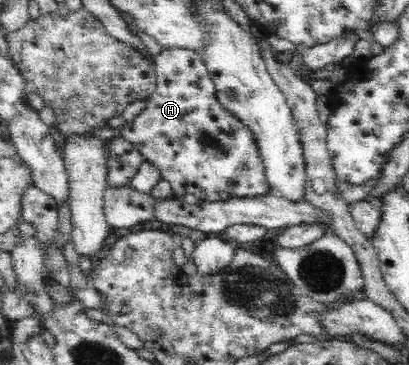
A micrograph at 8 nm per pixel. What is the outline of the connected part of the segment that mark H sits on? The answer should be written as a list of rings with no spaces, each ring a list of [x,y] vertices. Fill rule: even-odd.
[[[162,46],[162,51],[152,60],[156,89],[145,99],[140,115],[122,127],[121,138],[129,141],[143,155],[145,161],[170,182],[173,195],[179,198],[190,193],[204,202],[225,202],[232,198],[255,198],[272,193],[254,132],[240,120],[239,115],[228,111],[220,103],[215,83],[212,82],[201,53],[178,46]]]

